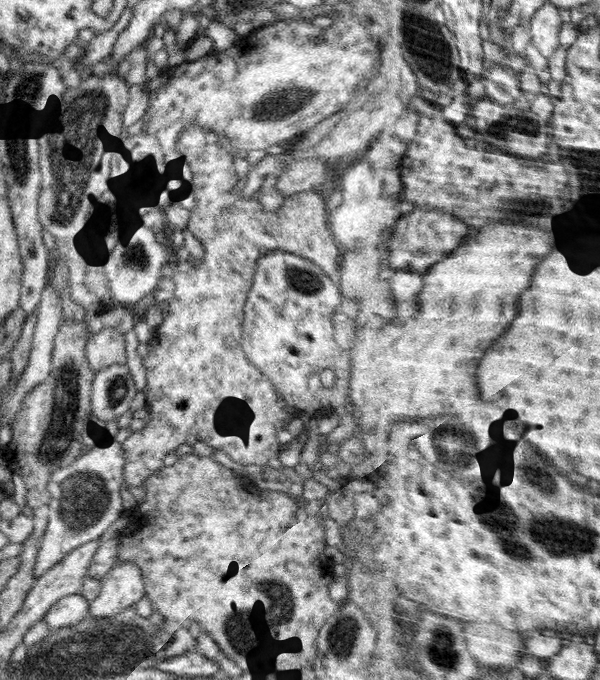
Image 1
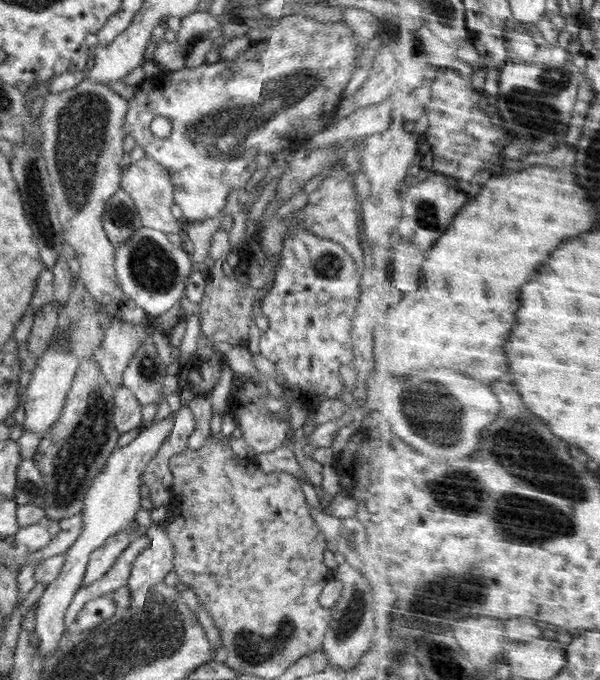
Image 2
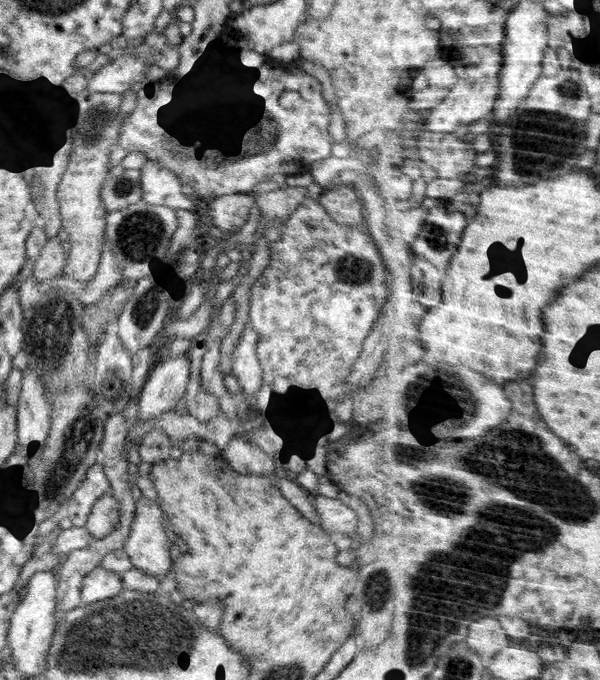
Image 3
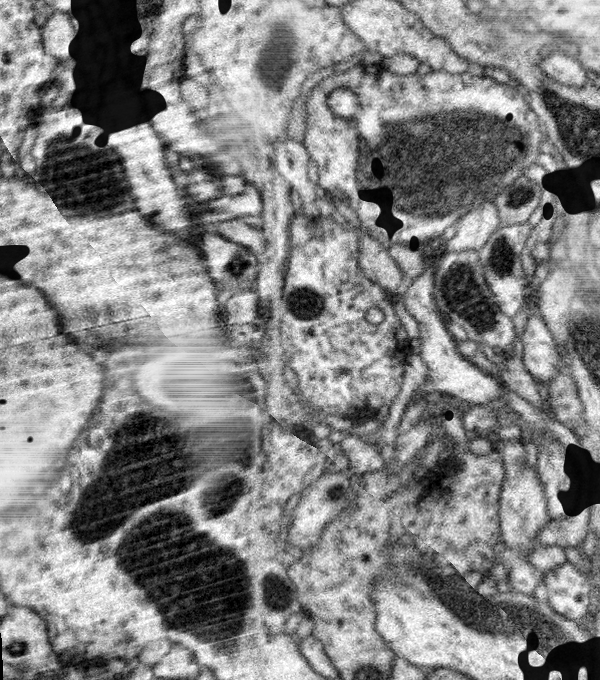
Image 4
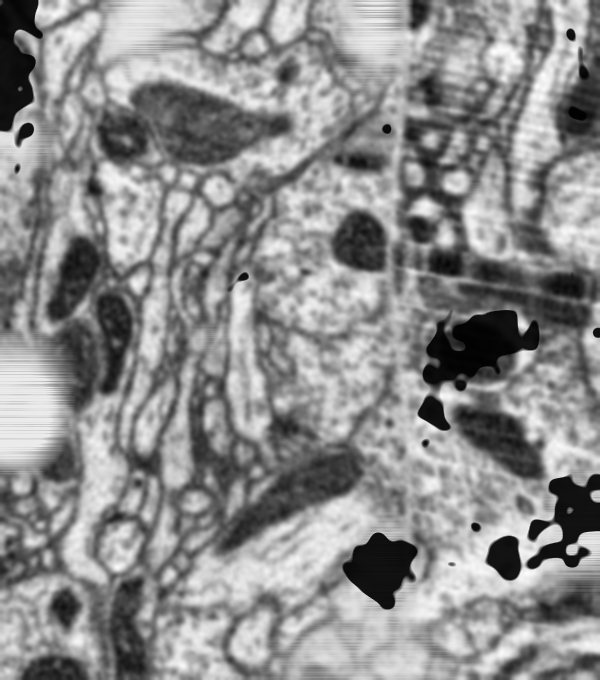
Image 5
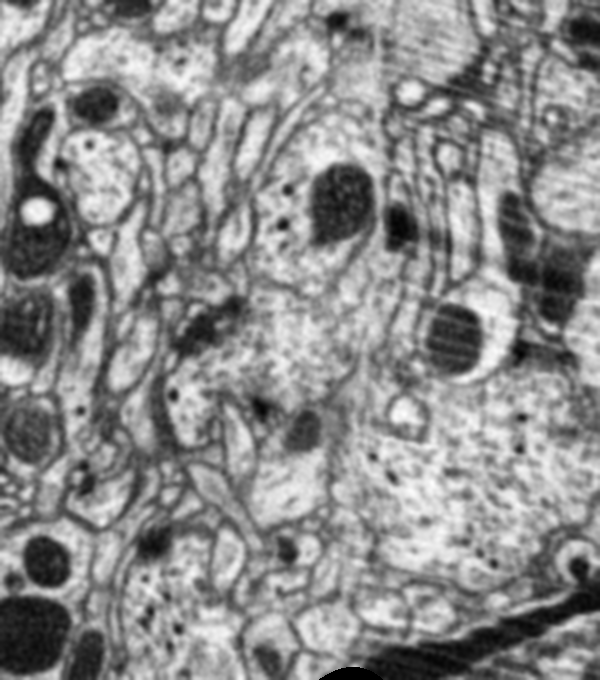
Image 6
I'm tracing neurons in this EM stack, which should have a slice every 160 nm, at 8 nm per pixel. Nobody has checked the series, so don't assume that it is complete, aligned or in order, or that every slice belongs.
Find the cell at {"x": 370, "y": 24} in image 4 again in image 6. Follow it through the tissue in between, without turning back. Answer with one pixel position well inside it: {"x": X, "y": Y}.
{"x": 182, "y": 8}

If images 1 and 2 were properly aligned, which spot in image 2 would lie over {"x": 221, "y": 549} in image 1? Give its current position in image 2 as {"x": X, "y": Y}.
{"x": 236, "y": 541}

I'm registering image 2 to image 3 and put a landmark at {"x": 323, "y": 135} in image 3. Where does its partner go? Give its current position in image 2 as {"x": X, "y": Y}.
{"x": 334, "y": 102}

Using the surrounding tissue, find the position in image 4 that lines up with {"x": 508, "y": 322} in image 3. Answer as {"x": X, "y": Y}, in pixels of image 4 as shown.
{"x": 127, "y": 317}

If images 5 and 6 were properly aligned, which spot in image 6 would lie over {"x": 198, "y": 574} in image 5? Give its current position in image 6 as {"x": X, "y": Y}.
{"x": 170, "y": 530}

